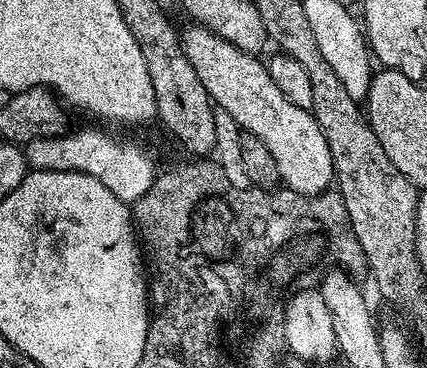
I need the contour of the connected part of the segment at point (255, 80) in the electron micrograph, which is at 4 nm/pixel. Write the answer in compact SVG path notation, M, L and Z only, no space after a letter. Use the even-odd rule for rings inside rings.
M193 22L190 25L189 29L181 32L181 44L185 48L188 61L195 69L195 74L199 75L199 80L207 90L209 99L217 108L227 110L242 132L254 132L260 141L266 144L271 150L272 157L275 158L280 183L288 191L298 192L304 196L318 196L320 192L326 191L335 180L331 146L327 146L327 138L319 122L313 117L312 111L303 106L295 106L295 102L291 102L287 94L283 94L283 90L275 86L268 67L262 61L260 64L257 61L260 59L254 53L231 46L231 42L219 38L201 24Z

